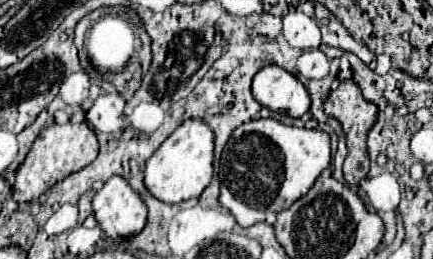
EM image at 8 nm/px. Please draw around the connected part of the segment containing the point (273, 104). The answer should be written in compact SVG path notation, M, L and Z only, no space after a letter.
M266 65L254 75L252 95L260 105L288 117L302 117L310 109L306 87L278 65Z

